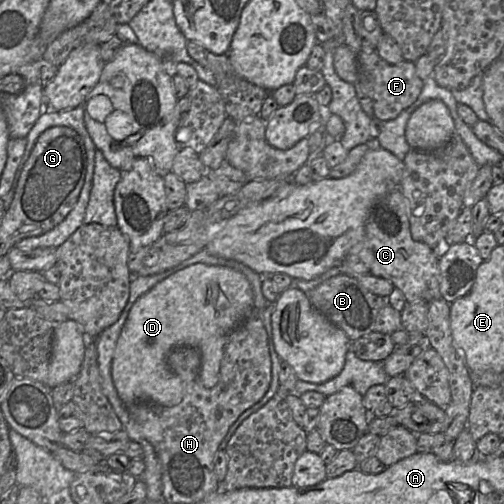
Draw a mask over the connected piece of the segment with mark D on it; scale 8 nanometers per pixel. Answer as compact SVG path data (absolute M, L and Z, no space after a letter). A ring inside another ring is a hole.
M197 263L158 282L133 304L117 340L112 376L119 398L126 406L137 402L150 402L164 407L178 405L184 397L184 385L166 361L169 352L177 346L194 347L200 352L201 383L205 388L213 388L219 381L221 361L230 334L254 313L254 294L248 279L242 272L230 267ZM220 292L228 299L229 306L218 311L216 302Z

